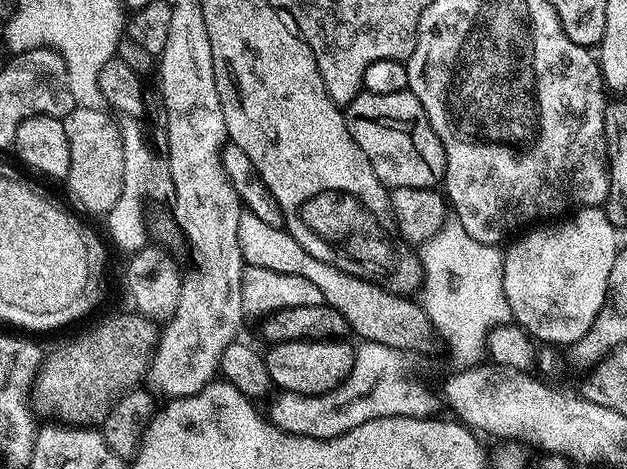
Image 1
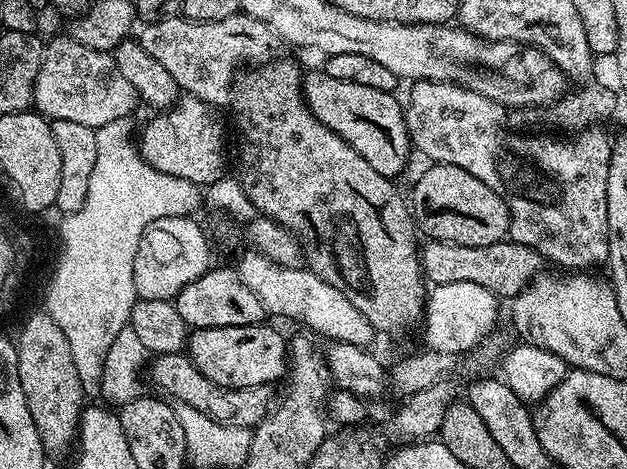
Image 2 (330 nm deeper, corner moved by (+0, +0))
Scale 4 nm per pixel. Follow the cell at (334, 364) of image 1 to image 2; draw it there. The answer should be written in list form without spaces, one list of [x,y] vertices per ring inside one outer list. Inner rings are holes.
[[[270,324],[197,328],[189,335],[186,355],[202,375],[223,388],[275,385],[275,380],[283,381],[289,371],[289,341]]]

